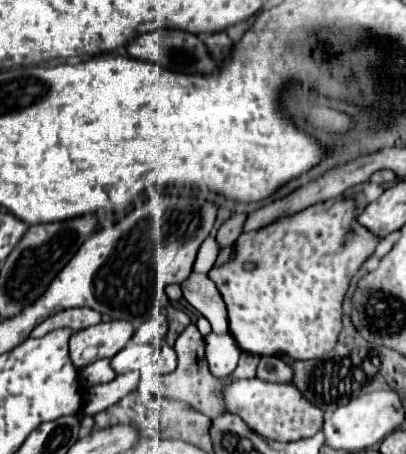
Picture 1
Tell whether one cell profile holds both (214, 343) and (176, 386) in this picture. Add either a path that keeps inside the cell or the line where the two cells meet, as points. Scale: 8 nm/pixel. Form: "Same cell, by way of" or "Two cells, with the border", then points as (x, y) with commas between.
Two cells, with the border (204, 337), (204, 352), (205, 357), (208, 361), (209, 369), (211, 370), (211, 373), (214, 376), (223, 378)

